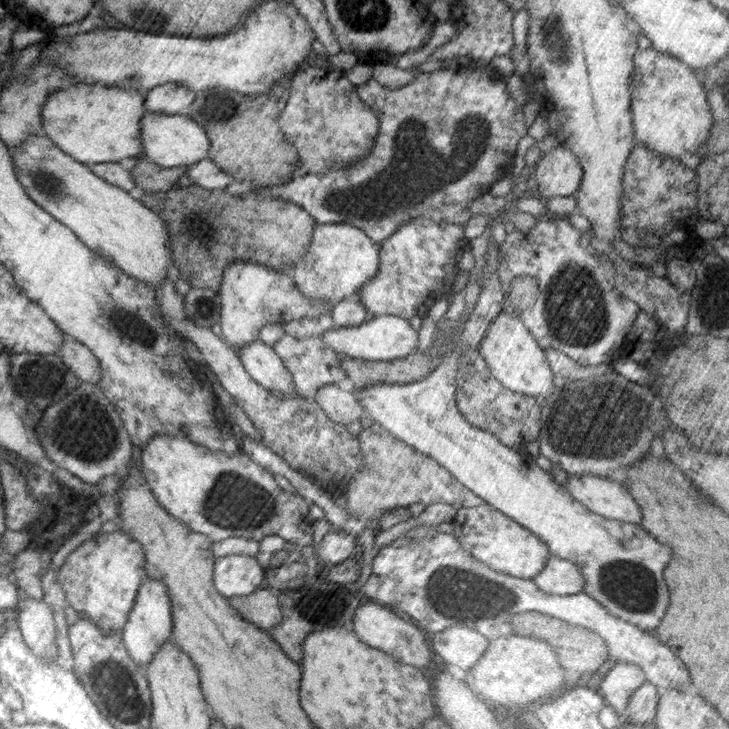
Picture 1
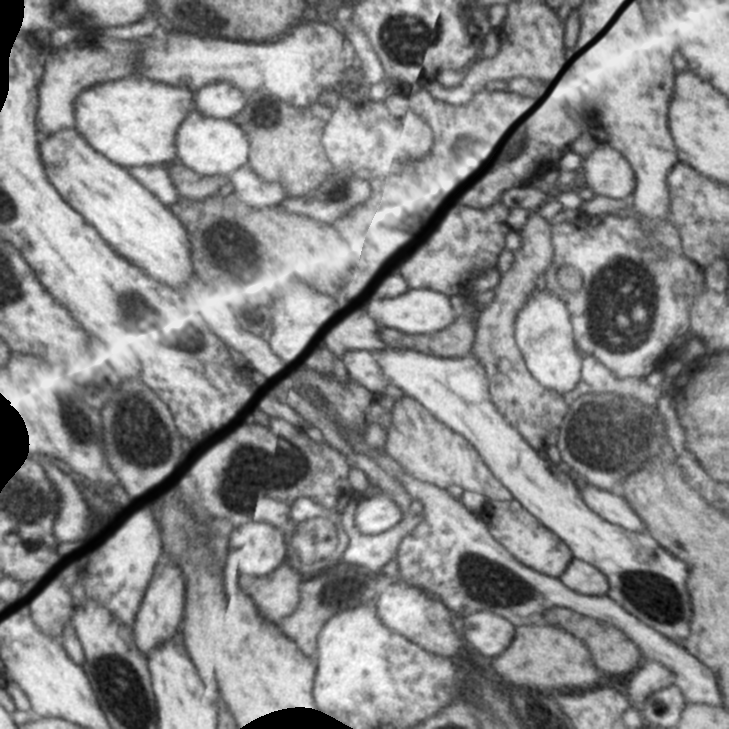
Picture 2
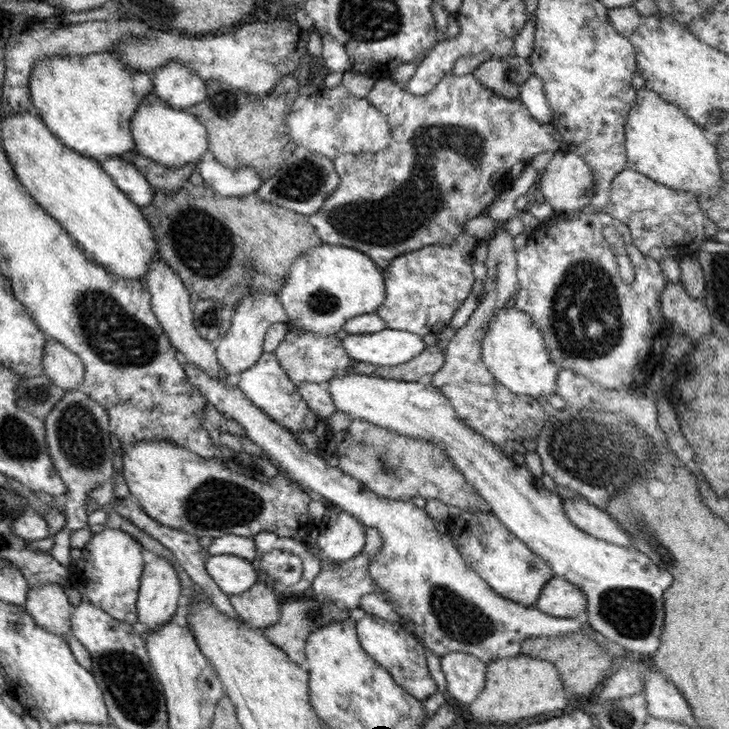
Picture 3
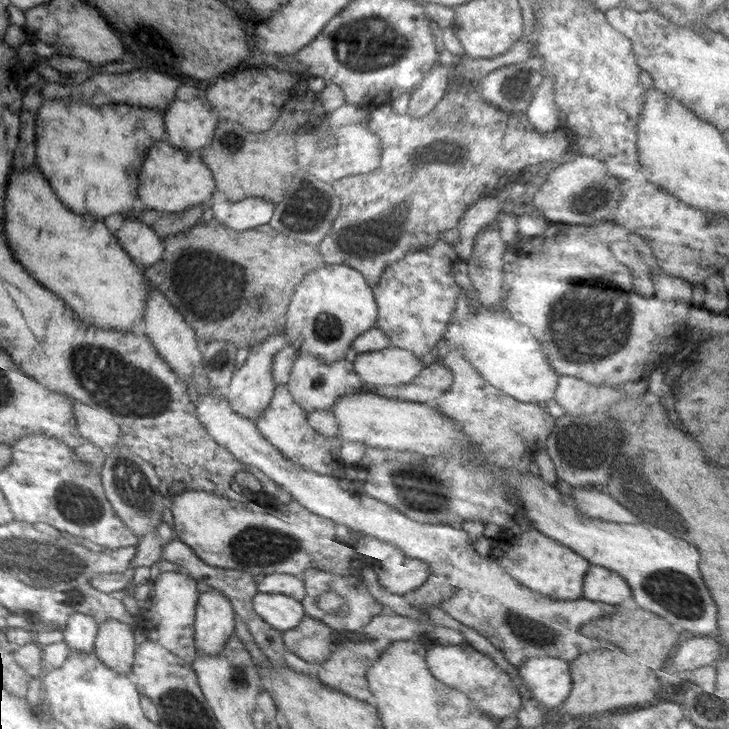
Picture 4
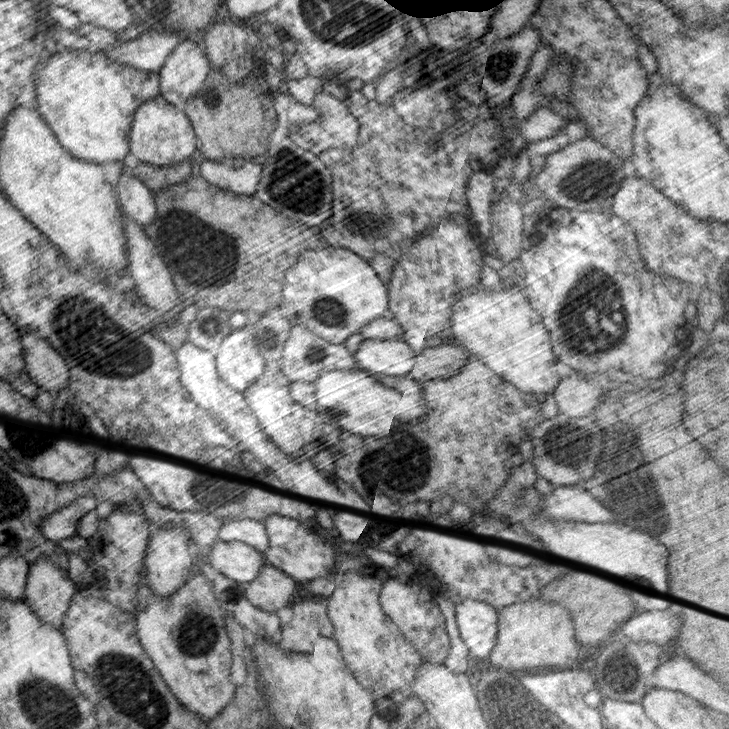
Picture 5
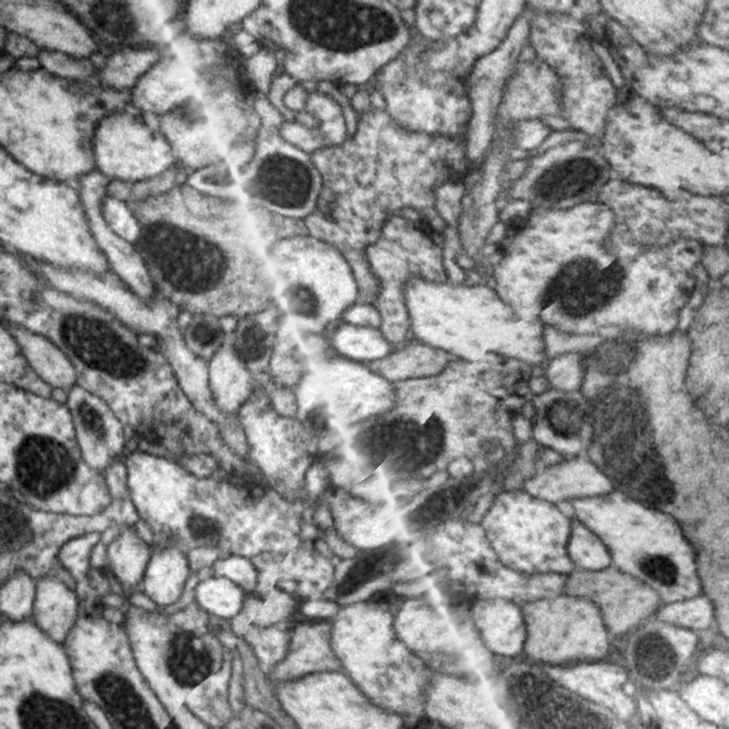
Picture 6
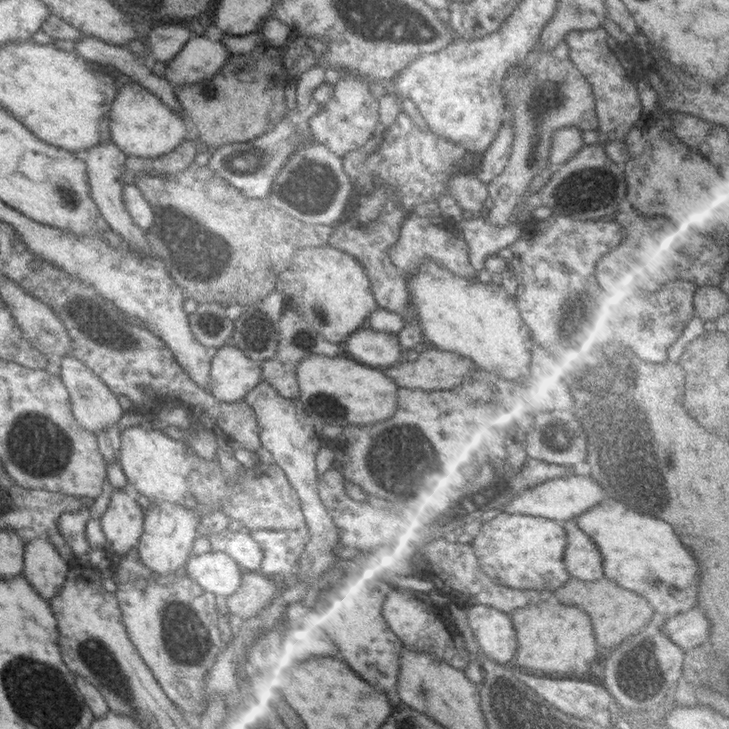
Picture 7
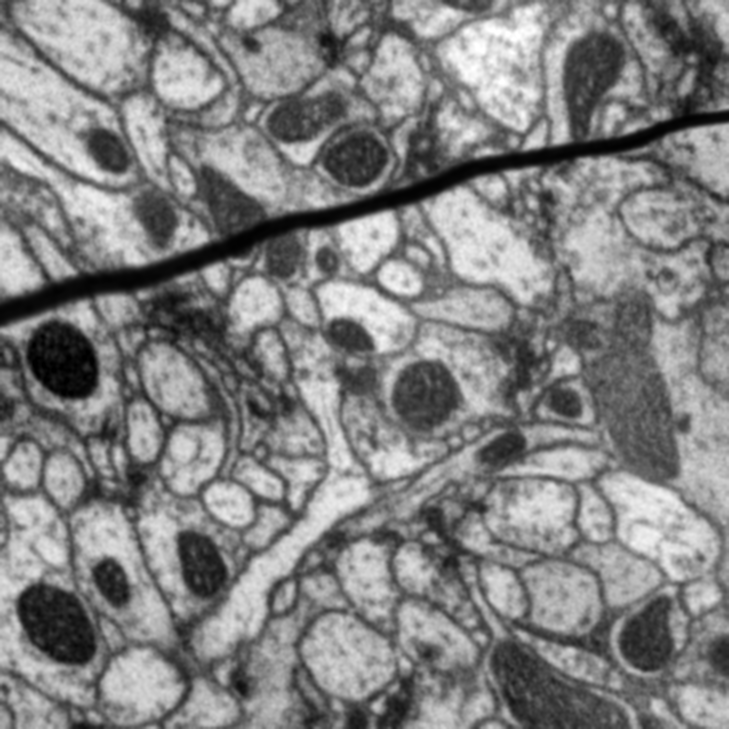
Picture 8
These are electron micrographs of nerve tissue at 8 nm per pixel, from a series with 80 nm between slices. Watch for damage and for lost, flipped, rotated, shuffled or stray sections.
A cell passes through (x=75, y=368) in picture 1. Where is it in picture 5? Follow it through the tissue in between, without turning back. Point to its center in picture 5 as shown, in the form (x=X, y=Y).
(x=45, y=366)

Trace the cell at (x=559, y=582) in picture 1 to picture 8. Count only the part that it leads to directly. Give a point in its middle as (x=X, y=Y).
(x=595, y=519)

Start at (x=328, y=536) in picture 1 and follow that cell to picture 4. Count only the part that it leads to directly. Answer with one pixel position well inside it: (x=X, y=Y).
(x=402, y=573)

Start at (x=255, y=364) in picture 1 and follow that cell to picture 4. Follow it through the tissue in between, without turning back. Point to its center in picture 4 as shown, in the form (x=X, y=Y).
(x=286, y=423)

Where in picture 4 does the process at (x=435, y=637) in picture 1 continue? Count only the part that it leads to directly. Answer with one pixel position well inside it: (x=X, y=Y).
(x=548, y=678)

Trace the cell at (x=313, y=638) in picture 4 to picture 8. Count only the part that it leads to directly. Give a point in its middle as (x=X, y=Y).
(x=271, y=520)

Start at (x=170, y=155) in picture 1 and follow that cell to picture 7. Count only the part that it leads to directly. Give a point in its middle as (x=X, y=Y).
(x=142, y=126)

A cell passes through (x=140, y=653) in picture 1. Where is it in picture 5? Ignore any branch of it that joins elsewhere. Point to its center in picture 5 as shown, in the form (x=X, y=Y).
(x=168, y=563)

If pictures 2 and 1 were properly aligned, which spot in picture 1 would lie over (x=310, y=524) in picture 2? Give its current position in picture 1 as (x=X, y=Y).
(x=282, y=554)

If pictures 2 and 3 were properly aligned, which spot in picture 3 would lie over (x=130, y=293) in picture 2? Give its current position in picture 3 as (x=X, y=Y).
(x=104, y=302)

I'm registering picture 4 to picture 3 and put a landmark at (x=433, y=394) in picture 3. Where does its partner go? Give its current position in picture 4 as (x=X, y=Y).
(x=447, y=414)

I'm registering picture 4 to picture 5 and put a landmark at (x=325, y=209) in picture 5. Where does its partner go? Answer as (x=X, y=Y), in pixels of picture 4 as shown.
(x=332, y=231)

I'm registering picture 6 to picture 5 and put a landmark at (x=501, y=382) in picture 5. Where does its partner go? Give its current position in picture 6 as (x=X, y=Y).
(x=493, y=359)

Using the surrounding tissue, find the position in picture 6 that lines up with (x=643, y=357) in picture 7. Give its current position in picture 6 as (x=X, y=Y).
(x=652, y=328)

